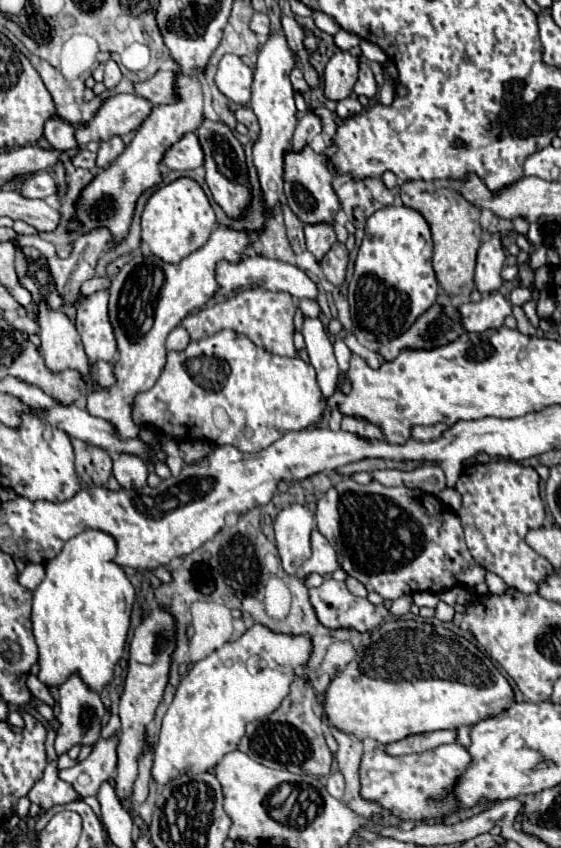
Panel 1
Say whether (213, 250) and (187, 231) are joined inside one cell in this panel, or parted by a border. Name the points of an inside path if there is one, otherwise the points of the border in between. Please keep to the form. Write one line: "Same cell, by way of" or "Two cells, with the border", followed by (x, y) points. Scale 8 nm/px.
Two cells, with the border (152, 255), (161, 258), (163, 262), (168, 262), (169, 264), (179, 263), (189, 254), (202, 248), (209, 241), (213, 230), (219, 225)

